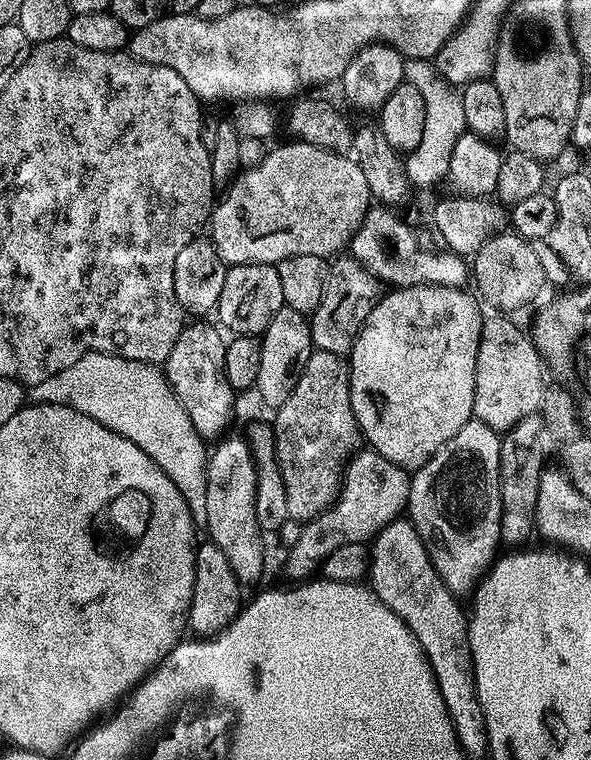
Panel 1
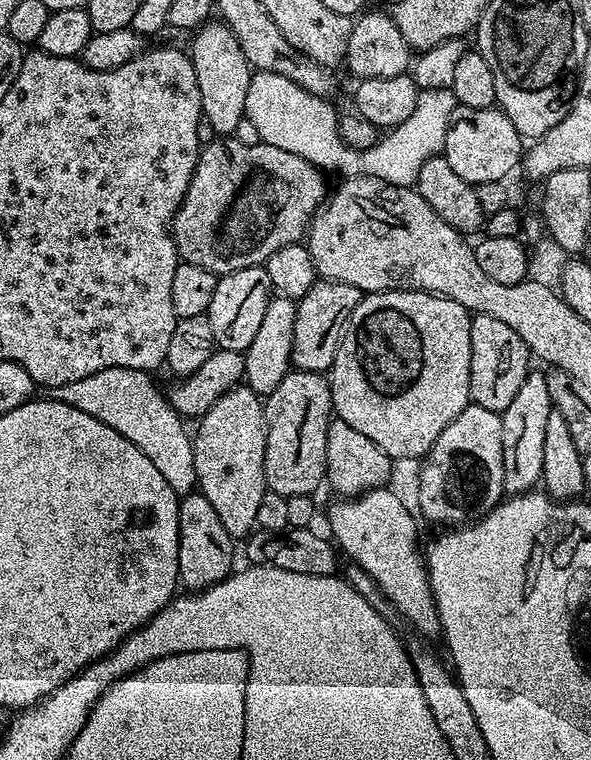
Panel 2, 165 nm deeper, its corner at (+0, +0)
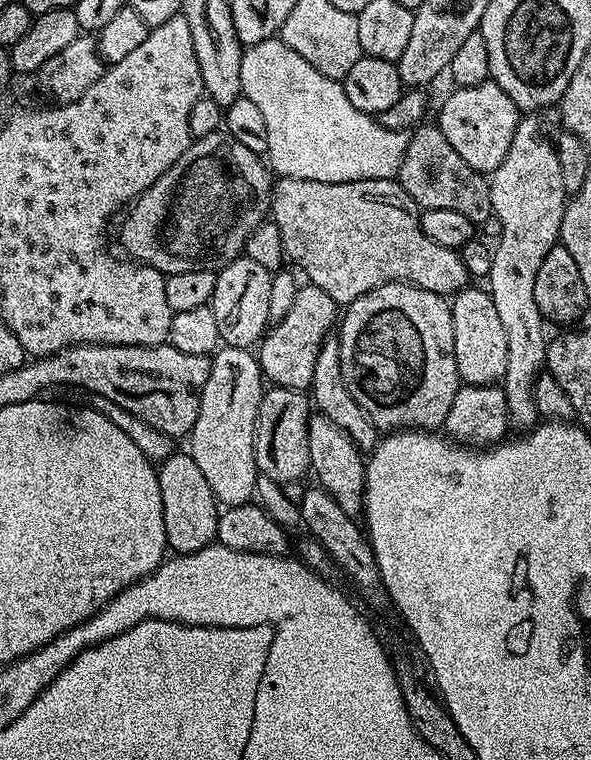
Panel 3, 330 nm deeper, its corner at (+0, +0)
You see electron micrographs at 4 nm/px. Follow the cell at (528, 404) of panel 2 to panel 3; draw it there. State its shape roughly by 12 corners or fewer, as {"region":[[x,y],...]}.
{"region":[[539,115],[490,174],[500,223],[486,290],[506,330],[513,429],[537,423],[546,319],[534,280],[566,193]]}

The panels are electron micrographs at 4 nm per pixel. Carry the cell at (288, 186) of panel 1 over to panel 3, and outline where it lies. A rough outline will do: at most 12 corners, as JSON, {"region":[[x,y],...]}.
{"region":[[226,130],[128,205],[120,244],[164,273],[219,272],[274,176]]}

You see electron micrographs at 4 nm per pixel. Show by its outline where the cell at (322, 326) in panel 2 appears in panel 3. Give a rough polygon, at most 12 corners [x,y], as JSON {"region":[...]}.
{"region":[[305,283],[259,341],[263,379],[311,389],[336,300]]}

